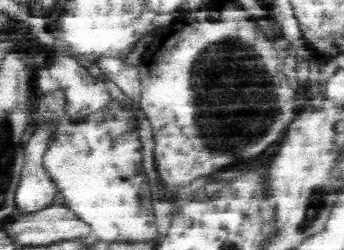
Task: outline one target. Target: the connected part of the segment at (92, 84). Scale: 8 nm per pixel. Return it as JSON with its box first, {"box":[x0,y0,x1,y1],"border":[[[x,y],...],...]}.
{"box":[32,55,112,124],"border":[[[69,55],[54,56],[53,60],[54,65],[40,67],[35,82],[32,84],[40,98],[51,95],[53,92],[59,92],[64,100],[63,116],[71,124],[80,124],[98,111],[107,109],[107,105],[110,105],[112,99],[109,89],[102,80],[91,76],[79,61]]]}

